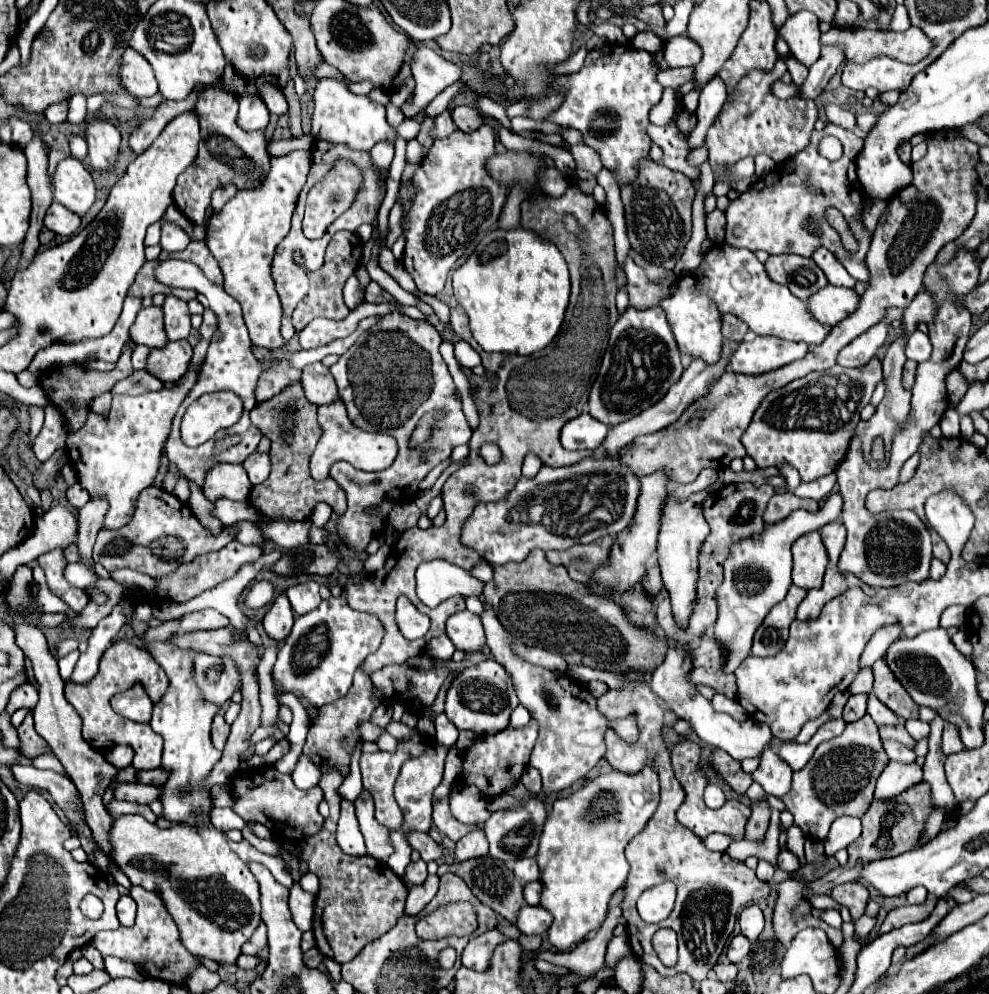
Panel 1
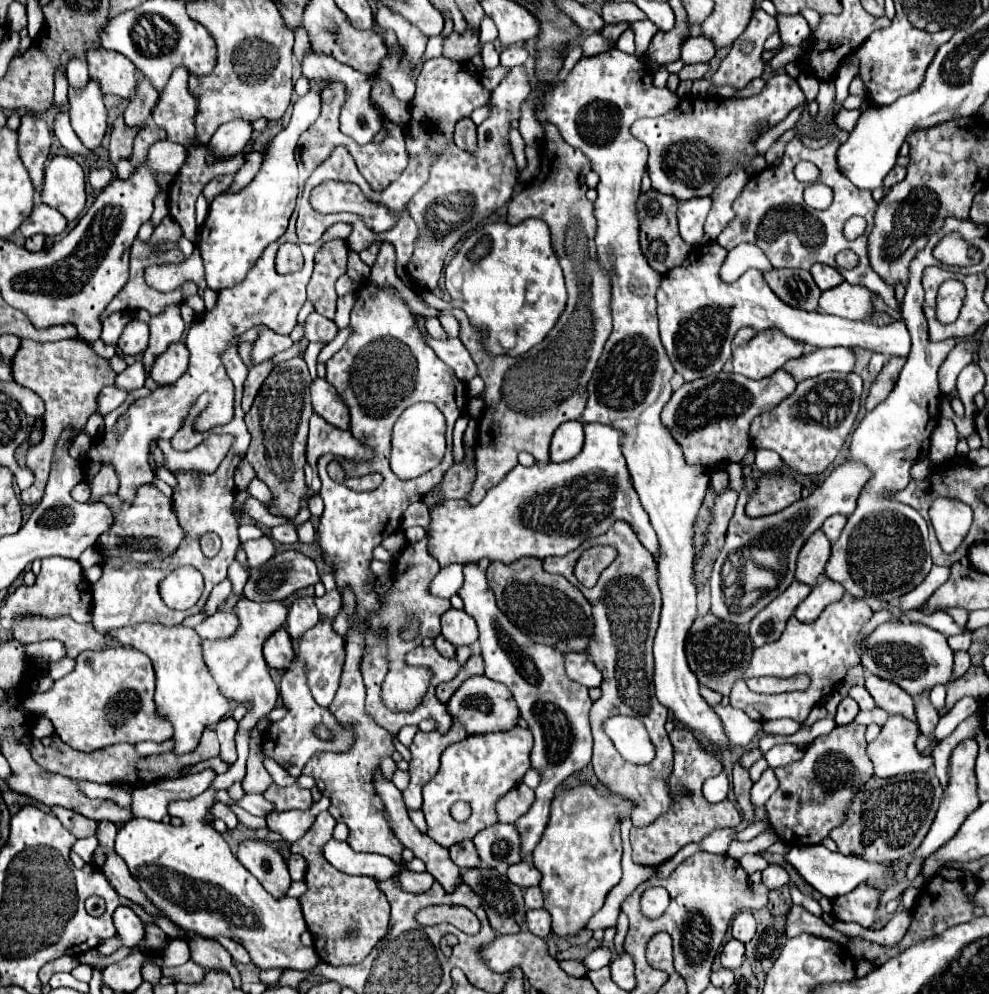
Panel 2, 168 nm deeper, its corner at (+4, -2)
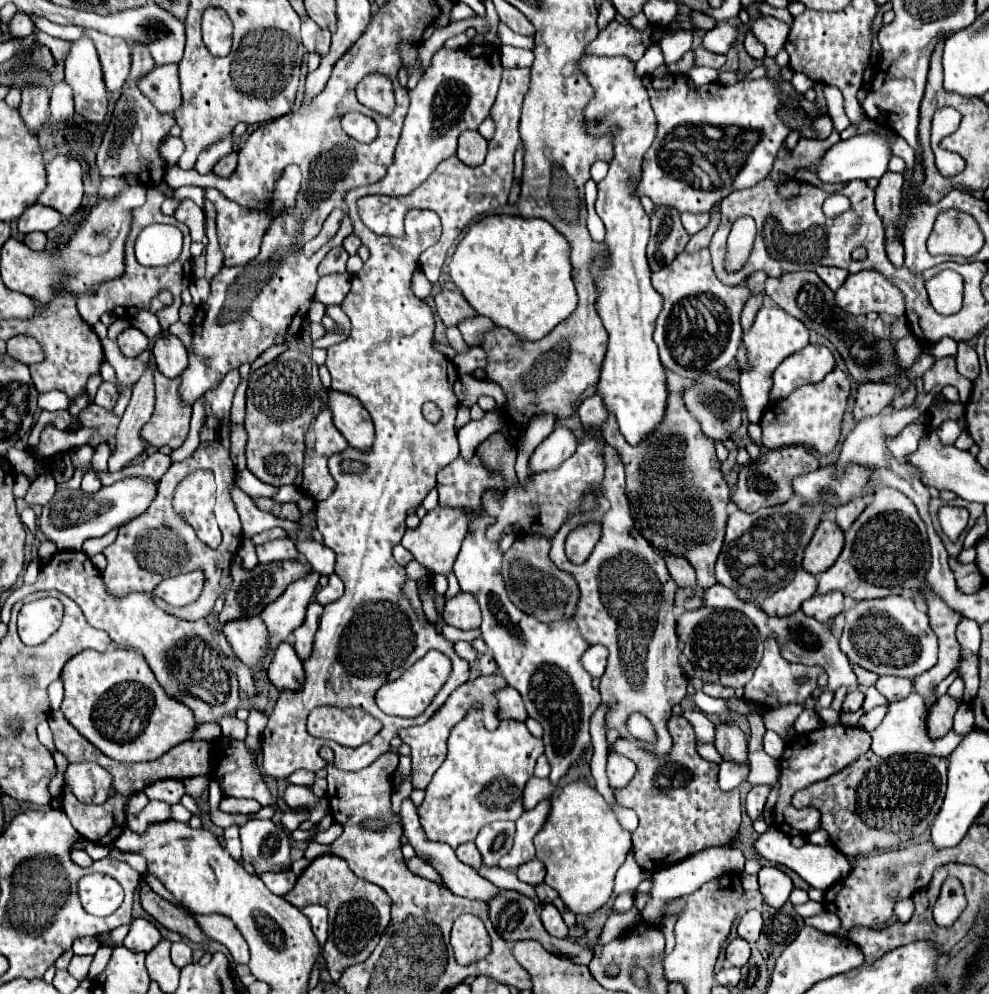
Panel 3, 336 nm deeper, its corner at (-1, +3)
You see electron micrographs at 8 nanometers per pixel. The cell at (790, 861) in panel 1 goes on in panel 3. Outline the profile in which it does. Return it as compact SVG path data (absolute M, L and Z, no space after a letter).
M764 866L758 872L758 886L764 902L772 908L782 908L792 892L792 880L776 866Z

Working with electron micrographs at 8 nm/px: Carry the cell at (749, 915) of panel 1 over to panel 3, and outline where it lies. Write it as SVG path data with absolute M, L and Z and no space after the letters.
M758 910L746 912L746 916L738 924L738 936L748 940L750 944L754 944L758 940L760 932L762 932L762 916L760 916L760 912Z

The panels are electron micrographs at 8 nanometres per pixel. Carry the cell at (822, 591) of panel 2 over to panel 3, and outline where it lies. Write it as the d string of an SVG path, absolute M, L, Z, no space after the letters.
M828 592L828 594L816 594L810 600L802 604L802 610L806 616L816 618L818 622L830 622L834 616L842 614L844 610L844 596L842 592Z

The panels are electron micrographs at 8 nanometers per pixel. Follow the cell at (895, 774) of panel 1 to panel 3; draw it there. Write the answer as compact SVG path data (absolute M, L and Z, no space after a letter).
M910 692L904 700L890 704L890 712L884 716L880 726L870 732L870 736L872 736L872 752L882 756L882 758L894 756L894 754L930 754L930 756L948 758L958 748L958 744L962 742L964 734L956 734L954 730L950 730L940 740L930 740L926 736L926 722L924 722L926 710L928 708L924 706L924 698L918 696L916 692Z

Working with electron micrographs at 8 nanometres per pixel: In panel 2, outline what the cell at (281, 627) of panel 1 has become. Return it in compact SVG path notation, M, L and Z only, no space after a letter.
M279 627L273 635L267 637L263 653L265 653L267 665L273 669L287 669L291 665L293 645L291 645L291 637L285 631L285 627Z

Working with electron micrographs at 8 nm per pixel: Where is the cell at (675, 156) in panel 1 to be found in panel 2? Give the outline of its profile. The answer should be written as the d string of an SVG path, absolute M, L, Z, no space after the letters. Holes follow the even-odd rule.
M785 73L767 79L767 87L755 97L731 101L723 97L687 95L679 101L673 113L655 119L641 119L631 127L631 133L649 147L647 165L651 175L651 187L661 193L673 193L679 201L685 201L689 197L711 195L717 187L717 181L725 177L729 169L733 169L733 161L737 161L737 157L741 157L741 163L747 169L749 157L757 155L755 127L763 123L777 125L805 101L805 93L801 91L801 87L797 87L797 81ZM685 141L693 145L705 145L717 167L689 167L689 163L685 163L683 151Z

